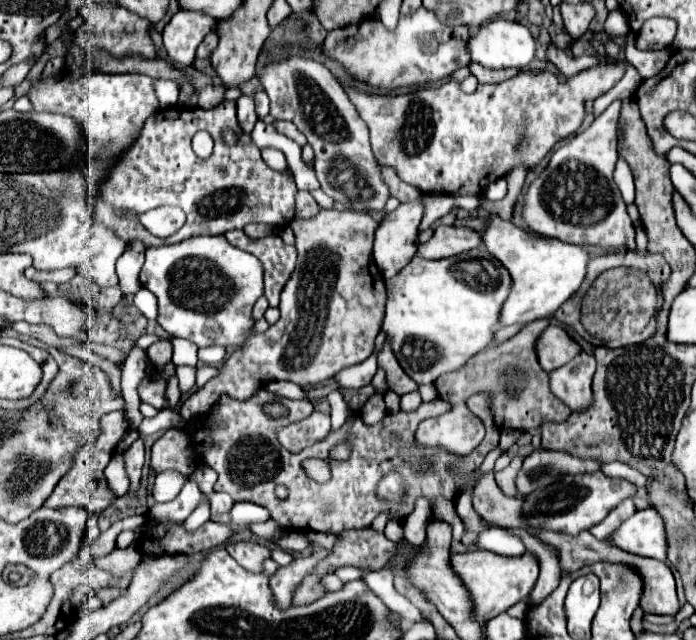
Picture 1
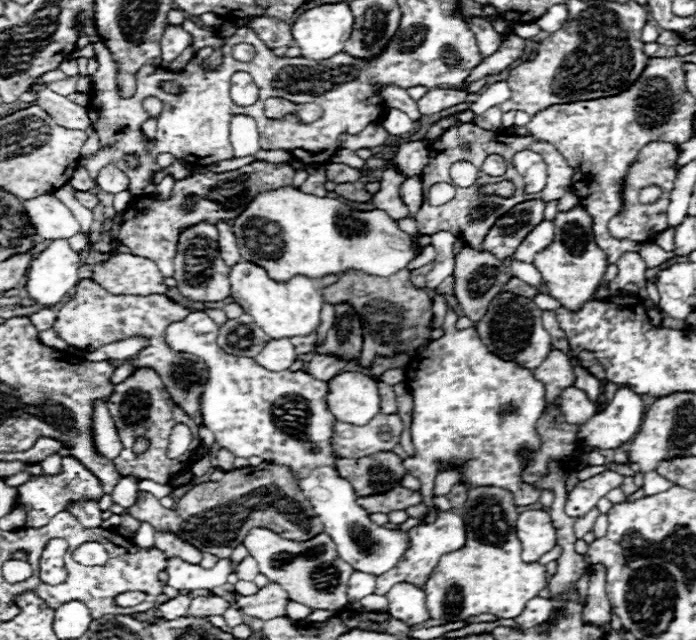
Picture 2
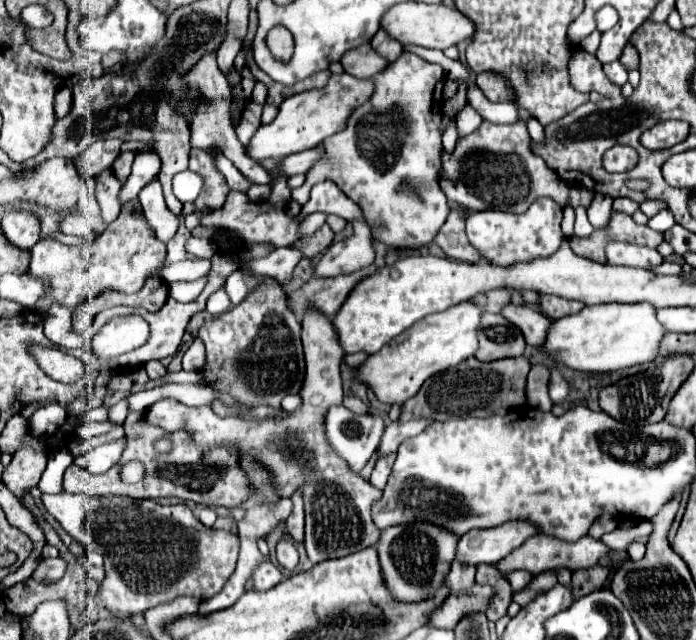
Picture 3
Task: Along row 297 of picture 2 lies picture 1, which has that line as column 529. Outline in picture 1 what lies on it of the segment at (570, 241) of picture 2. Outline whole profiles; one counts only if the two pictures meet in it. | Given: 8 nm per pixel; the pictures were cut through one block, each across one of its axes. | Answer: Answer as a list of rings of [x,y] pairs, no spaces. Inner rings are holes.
[[[468,550],[464,554],[452,554],[450,560],[458,576],[466,580],[466,586],[474,596],[474,604],[478,604],[478,620],[492,620],[510,606],[526,600],[540,574],[538,558],[530,552],[522,556],[502,556],[488,550]]]

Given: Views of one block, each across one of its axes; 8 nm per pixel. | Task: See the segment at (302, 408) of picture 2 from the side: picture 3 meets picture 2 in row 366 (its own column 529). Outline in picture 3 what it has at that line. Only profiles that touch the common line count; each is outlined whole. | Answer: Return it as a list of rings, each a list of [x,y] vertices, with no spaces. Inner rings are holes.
[[[538,198],[524,214],[510,214],[500,210],[470,214],[466,220],[466,238],[482,258],[496,266],[512,266],[518,262],[532,262],[536,258],[552,256],[564,240],[560,220],[562,206],[550,198]]]

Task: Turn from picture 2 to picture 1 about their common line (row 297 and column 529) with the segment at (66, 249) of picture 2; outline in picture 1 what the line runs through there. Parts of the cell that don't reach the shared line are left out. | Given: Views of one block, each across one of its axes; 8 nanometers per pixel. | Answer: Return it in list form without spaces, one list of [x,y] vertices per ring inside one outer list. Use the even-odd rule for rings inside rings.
[[[494,20],[486,24],[484,28],[474,30],[474,36],[470,38],[470,56],[474,62],[488,66],[488,68],[518,68],[524,70],[530,66],[530,62],[536,58],[536,38],[532,32],[522,26],[520,22],[510,20]]]

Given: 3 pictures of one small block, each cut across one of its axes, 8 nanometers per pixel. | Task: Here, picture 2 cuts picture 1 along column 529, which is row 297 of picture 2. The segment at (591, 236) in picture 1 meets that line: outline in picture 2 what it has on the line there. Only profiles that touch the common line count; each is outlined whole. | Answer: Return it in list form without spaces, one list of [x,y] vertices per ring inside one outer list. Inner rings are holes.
[[[200,222],[200,224],[194,224],[186,230],[182,230],[178,236],[176,252],[178,252],[174,258],[174,268],[176,268],[174,278],[178,282],[176,288],[186,298],[198,300],[198,302],[218,302],[218,300],[224,300],[230,296],[230,282],[228,282],[230,268],[220,258],[218,230],[214,224]]]

